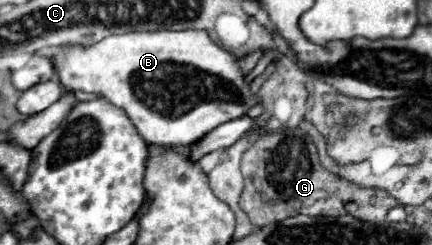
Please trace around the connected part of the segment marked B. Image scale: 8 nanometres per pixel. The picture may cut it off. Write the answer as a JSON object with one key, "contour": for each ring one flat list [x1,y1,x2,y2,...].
{"contour":[[142,31,112,35,94,47,62,47,62,53,52,55,56,73,70,91,98,93,114,107,122,109,148,145,160,149,188,147,210,133,214,127,242,117,254,103,254,97,244,83,238,59,218,47,206,31]]}

